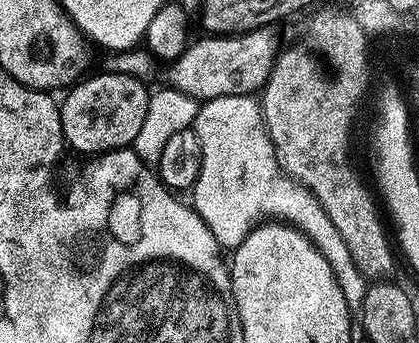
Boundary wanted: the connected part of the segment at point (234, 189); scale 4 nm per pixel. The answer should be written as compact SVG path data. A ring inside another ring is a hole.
M250 94L209 99L200 105L193 129L201 144L201 172L193 187L193 195L195 194L193 209L201 216L201 220L205 220L209 232L213 232L220 247L239 246L251 227L266 216L276 216L278 219L286 220L302 230L329 260L337 284L341 284L341 292L345 295L345 304L350 308L352 315L362 315L369 279L367 275L359 271L353 256L349 256L349 248L345 245L345 240L341 240L341 232L337 232L337 228L333 228L333 220L329 220L329 216L325 216L325 208L321 208L318 200L304 186L294 182L279 169L275 149L269 140L266 128L263 127L260 103Z

